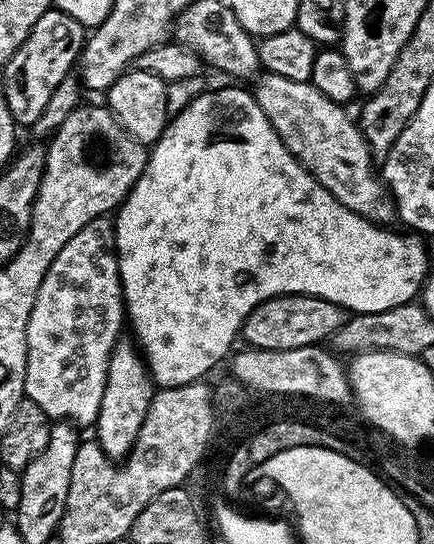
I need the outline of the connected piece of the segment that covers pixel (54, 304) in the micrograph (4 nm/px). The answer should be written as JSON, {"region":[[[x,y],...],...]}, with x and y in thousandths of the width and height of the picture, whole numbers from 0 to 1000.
{"region":[[[240,395],[196,410],[104,498],[94,535],[76,557],[62,603],[62,673],[58,675],[60,735],[85,741],[104,763],[127,774],[159,774],[175,785],[217,783],[233,756],[233,726],[242,726],[242,697],[256,647],[276,625],[274,603],[288,597],[283,522],[274,511],[274,478],[265,467],[265,415],[253,397]]]}

